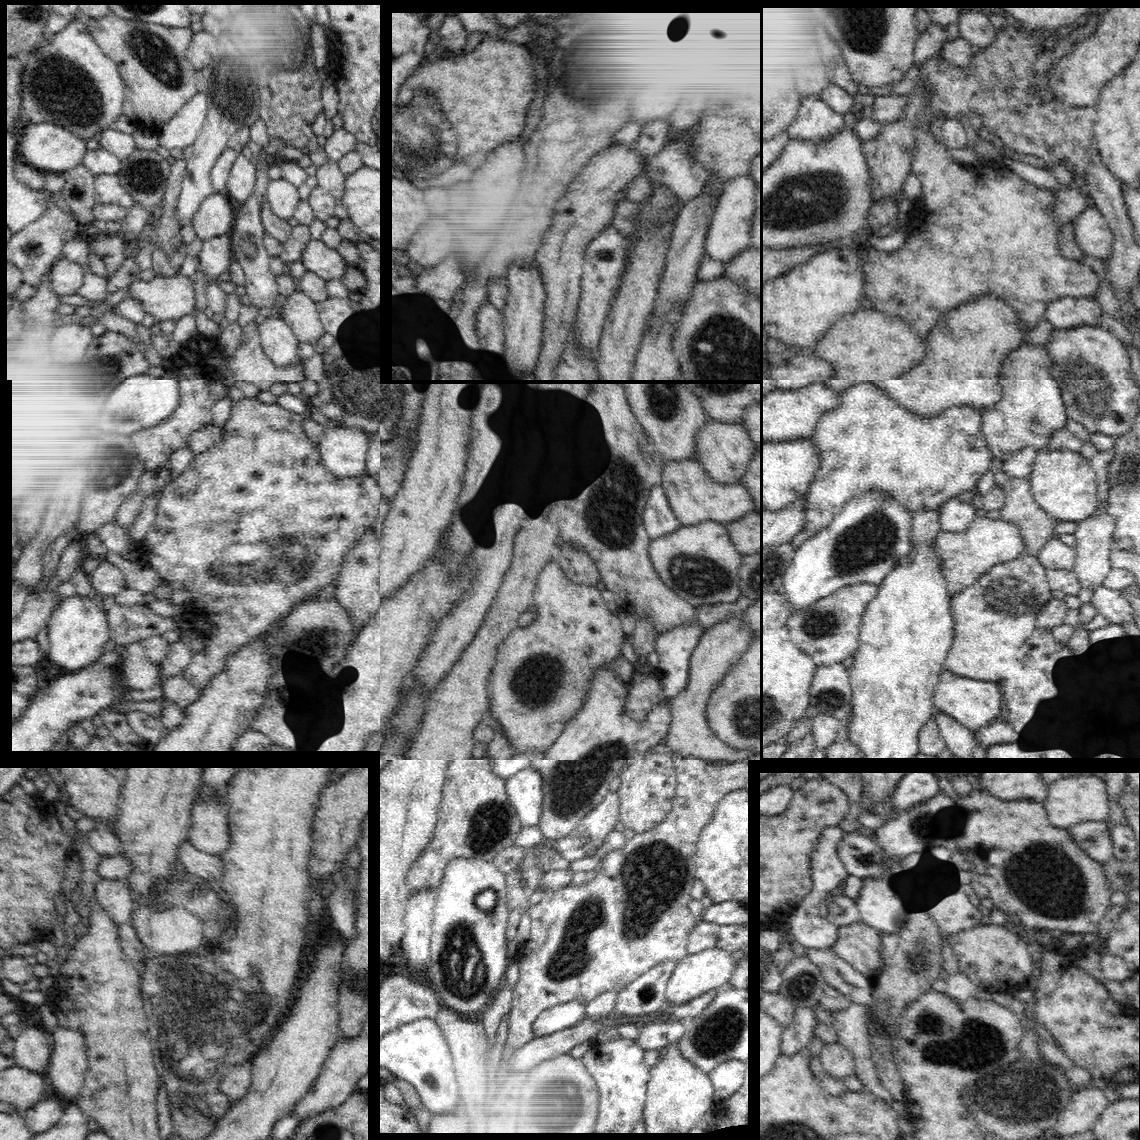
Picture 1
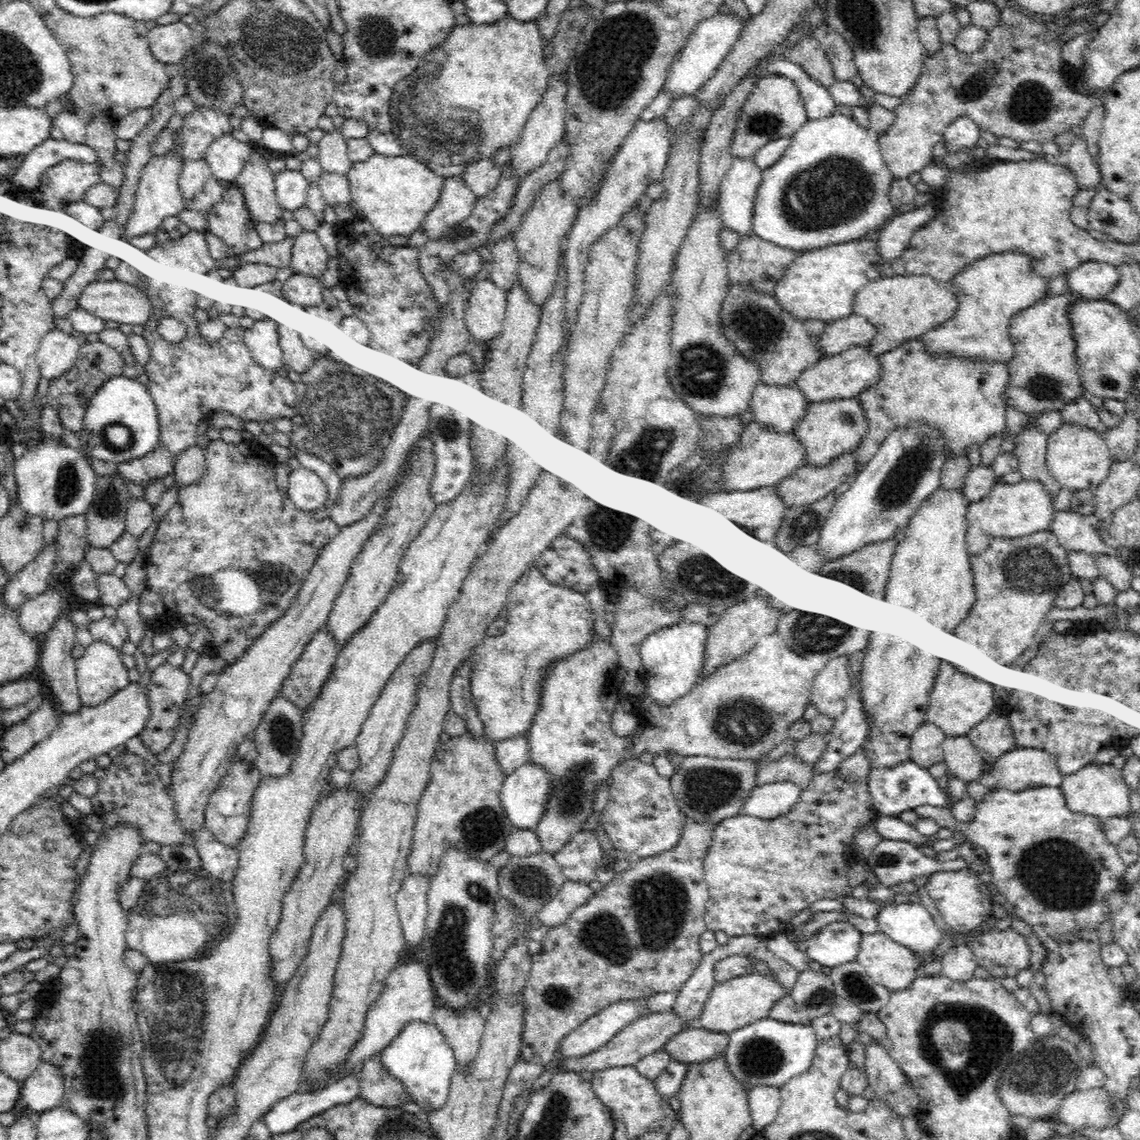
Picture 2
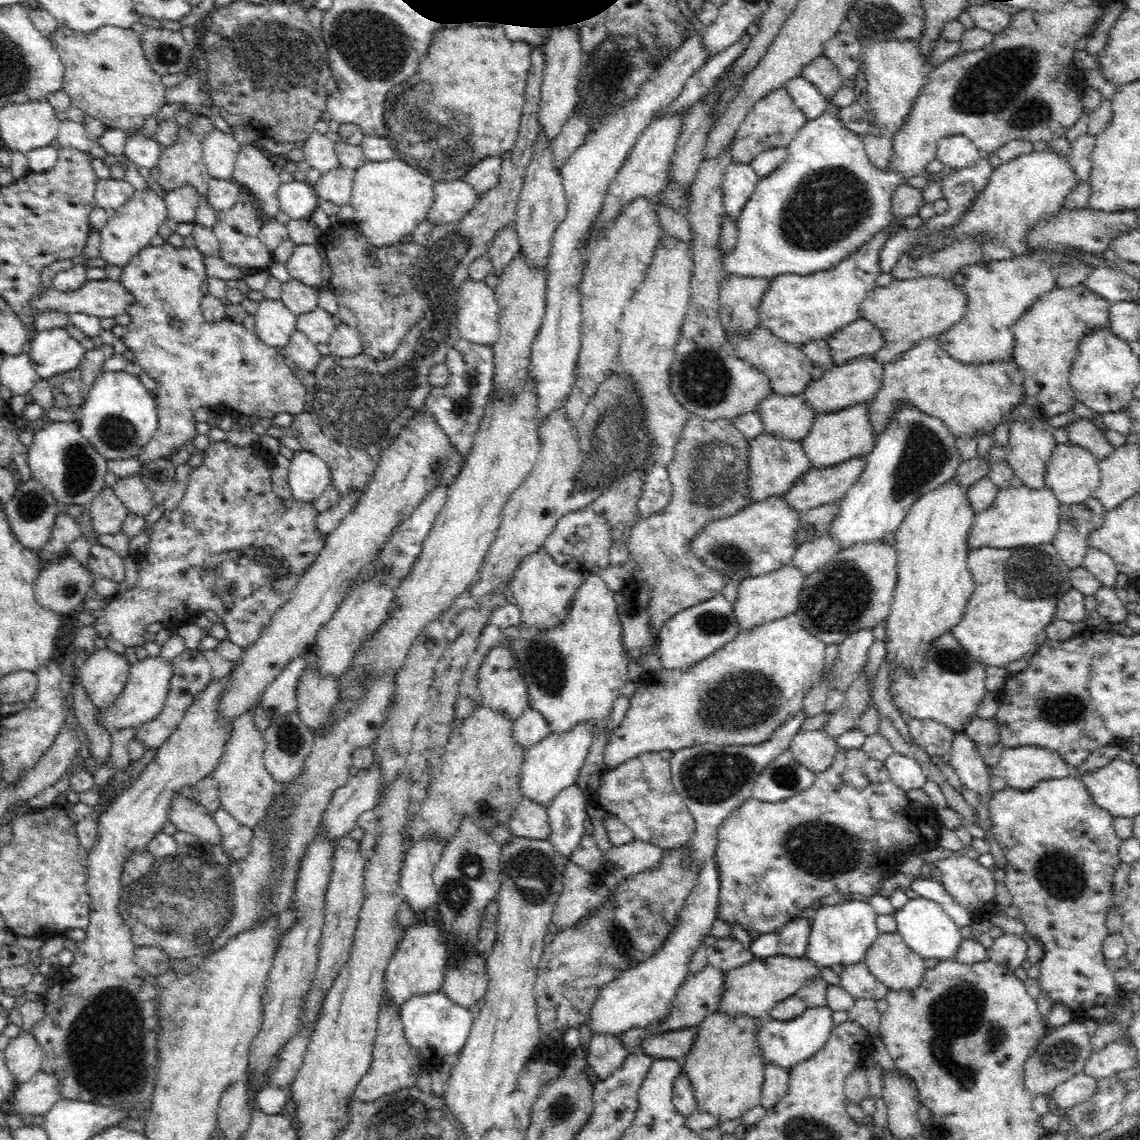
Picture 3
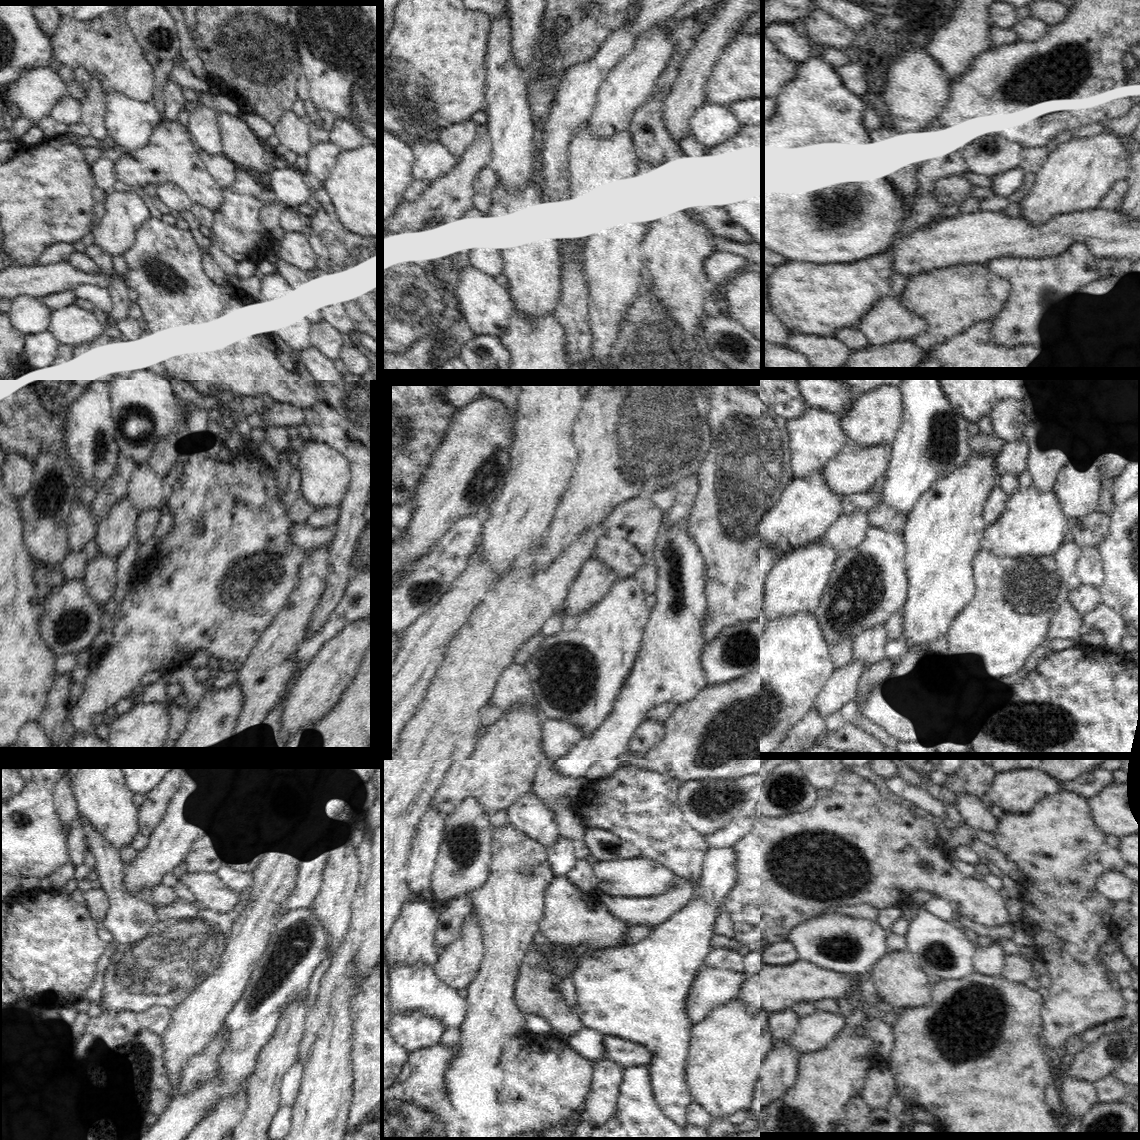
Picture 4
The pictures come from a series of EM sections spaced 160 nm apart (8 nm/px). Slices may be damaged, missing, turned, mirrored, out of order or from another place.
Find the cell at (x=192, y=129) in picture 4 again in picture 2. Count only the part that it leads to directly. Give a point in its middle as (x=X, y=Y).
(x=226, y=157)

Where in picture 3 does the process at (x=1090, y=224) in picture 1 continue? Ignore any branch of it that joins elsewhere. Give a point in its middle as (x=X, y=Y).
(x=1133, y=247)

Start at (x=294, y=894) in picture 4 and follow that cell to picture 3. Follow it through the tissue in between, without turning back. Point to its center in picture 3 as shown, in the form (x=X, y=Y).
(x=362, y=794)

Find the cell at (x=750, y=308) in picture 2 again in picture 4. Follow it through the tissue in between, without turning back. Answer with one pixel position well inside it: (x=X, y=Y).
(x=825, y=353)

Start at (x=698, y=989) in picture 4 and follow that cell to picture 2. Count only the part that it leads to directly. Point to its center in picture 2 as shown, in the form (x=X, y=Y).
(x=651, y=1033)

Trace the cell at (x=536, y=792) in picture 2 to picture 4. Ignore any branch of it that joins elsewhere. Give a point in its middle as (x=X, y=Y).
(x=669, y=665)

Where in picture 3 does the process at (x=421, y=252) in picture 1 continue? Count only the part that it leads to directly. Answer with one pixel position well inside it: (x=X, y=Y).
(x=453, y=201)

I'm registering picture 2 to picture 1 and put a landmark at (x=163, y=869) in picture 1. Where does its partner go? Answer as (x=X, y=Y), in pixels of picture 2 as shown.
(x=173, y=874)

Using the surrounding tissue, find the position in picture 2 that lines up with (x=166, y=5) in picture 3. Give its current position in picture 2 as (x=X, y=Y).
(x=169, y=0)

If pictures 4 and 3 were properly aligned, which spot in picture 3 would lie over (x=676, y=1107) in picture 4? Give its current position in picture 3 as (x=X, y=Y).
(x=689, y=1099)

